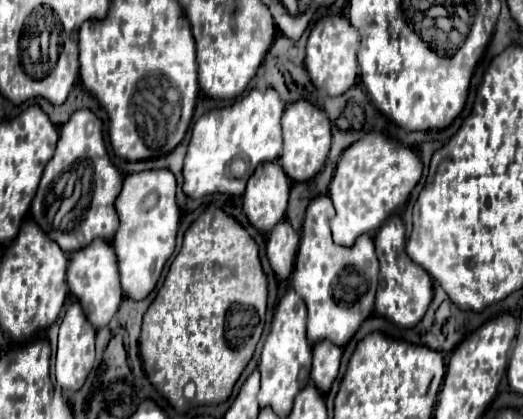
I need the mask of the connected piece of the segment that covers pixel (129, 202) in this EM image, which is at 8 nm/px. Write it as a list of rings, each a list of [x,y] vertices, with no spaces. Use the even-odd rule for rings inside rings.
[[[156,169],[156,171],[142,171],[142,173],[132,173],[124,179],[124,187],[120,191],[120,195],[114,201],[114,209],[118,213],[120,219],[120,227],[112,239],[112,247],[116,251],[118,257],[118,265],[120,265],[120,283],[122,283],[122,293],[124,297],[132,299],[132,301],[140,301],[144,297],[148,297],[148,293],[156,287],[160,273],[164,269],[164,263],[170,259],[170,255],[174,253],[176,247],[176,231],[178,231],[178,219],[180,219],[180,211],[176,205],[176,179],[172,175],[172,171],[168,169]],[[148,199],[154,199],[154,205],[146,207],[144,203]]]

